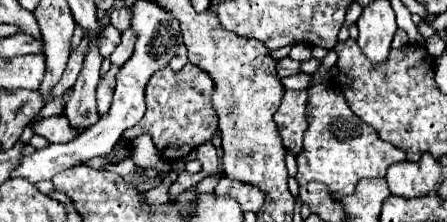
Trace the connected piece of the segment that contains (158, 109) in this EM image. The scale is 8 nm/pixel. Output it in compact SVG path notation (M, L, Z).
M188 62L180 72L172 72L168 66L164 66L148 82L146 88L148 110L144 118L140 120L140 124L124 132L122 140L130 140L148 132L164 160L174 162L186 158L194 148L212 140L214 134L218 132L218 114L212 104L212 94L214 94L214 80L208 76L208 72L204 72L196 64Z

